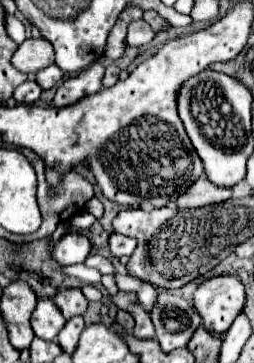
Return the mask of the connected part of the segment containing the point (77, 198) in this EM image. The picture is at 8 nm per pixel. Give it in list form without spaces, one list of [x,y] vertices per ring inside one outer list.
[[[22,150],[24,152],[24,156],[34,164],[34,170],[36,170],[37,176],[37,202],[38,206],[40,206],[40,212],[42,212],[42,226],[34,232],[34,234],[30,234],[30,236],[26,236],[24,240],[38,240],[38,238],[46,238],[46,236],[50,236],[54,230],[56,230],[56,226],[60,224],[60,222],[66,222],[66,220],[70,220],[76,212],[80,212],[80,210],[84,210],[84,206],[86,206],[86,202],[94,196],[94,188],[92,188],[92,184],[80,174],[80,172],[76,172],[76,170],[72,170],[72,172],[66,172],[64,174],[64,178],[62,178],[62,182],[56,186],[56,188],[52,188],[46,181],[45,177],[45,163],[40,158],[40,156],[36,156],[36,152],[32,152],[32,150]]]

